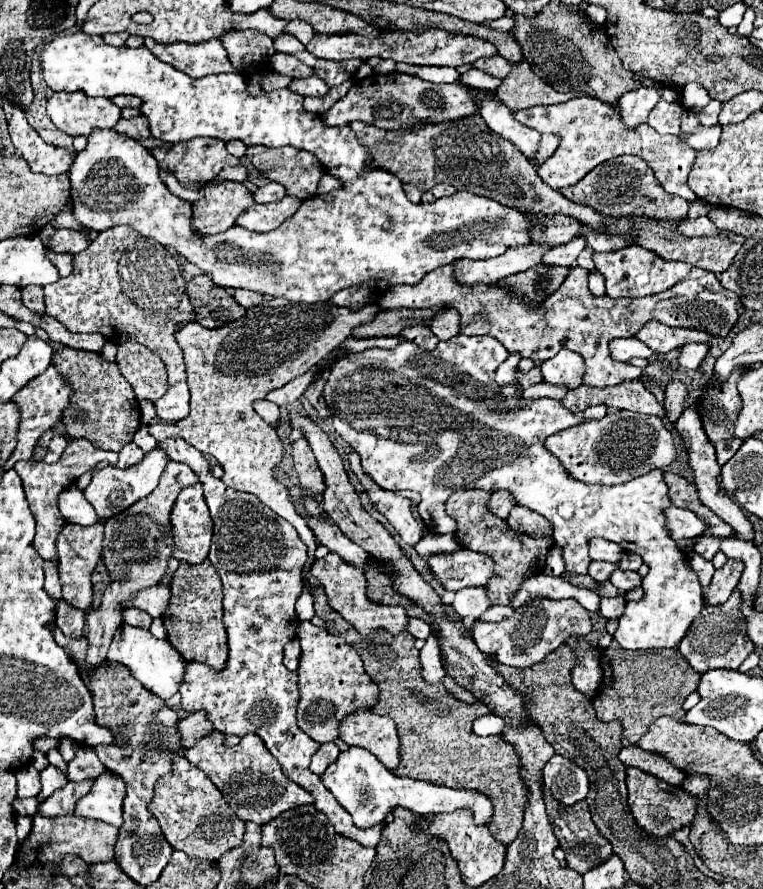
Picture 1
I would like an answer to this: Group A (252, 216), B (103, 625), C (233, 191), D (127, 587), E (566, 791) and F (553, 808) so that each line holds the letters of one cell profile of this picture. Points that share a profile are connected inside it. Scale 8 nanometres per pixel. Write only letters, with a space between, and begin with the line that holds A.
A
B D
C
E
F

